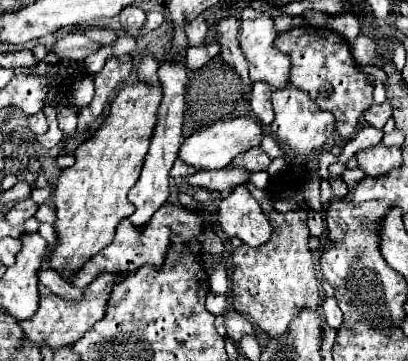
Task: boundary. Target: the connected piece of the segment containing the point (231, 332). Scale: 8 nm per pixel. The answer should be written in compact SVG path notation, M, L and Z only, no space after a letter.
M229 311L227 313L227 319L225 319L225 327L227 327L227 335L233 339L233 341L241 341L243 337L257 337L257 331L255 331L255 325L241 313L237 311Z

